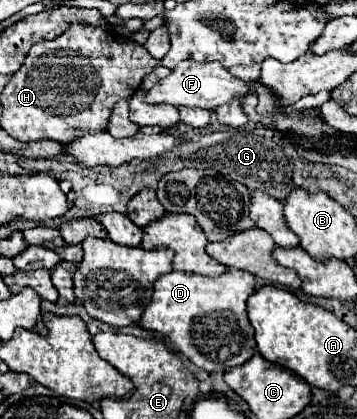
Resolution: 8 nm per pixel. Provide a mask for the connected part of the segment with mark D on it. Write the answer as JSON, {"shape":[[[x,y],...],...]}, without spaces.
{"shape":[[[228,269],[216,279],[170,271],[156,279],[150,305],[140,317],[144,329],[170,339],[172,349],[186,355],[196,367],[206,371],[228,371],[248,361],[254,351],[254,329],[248,321],[246,299],[252,295],[256,279],[248,271]]]}

